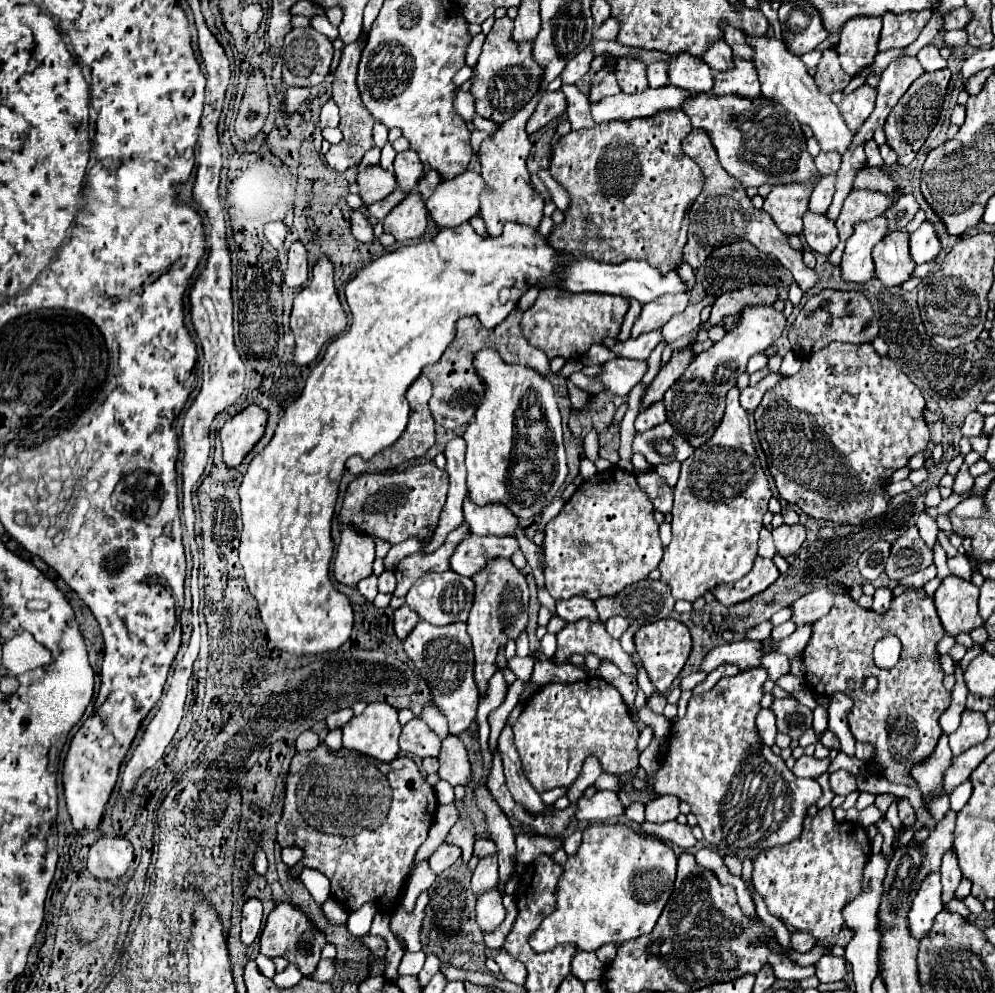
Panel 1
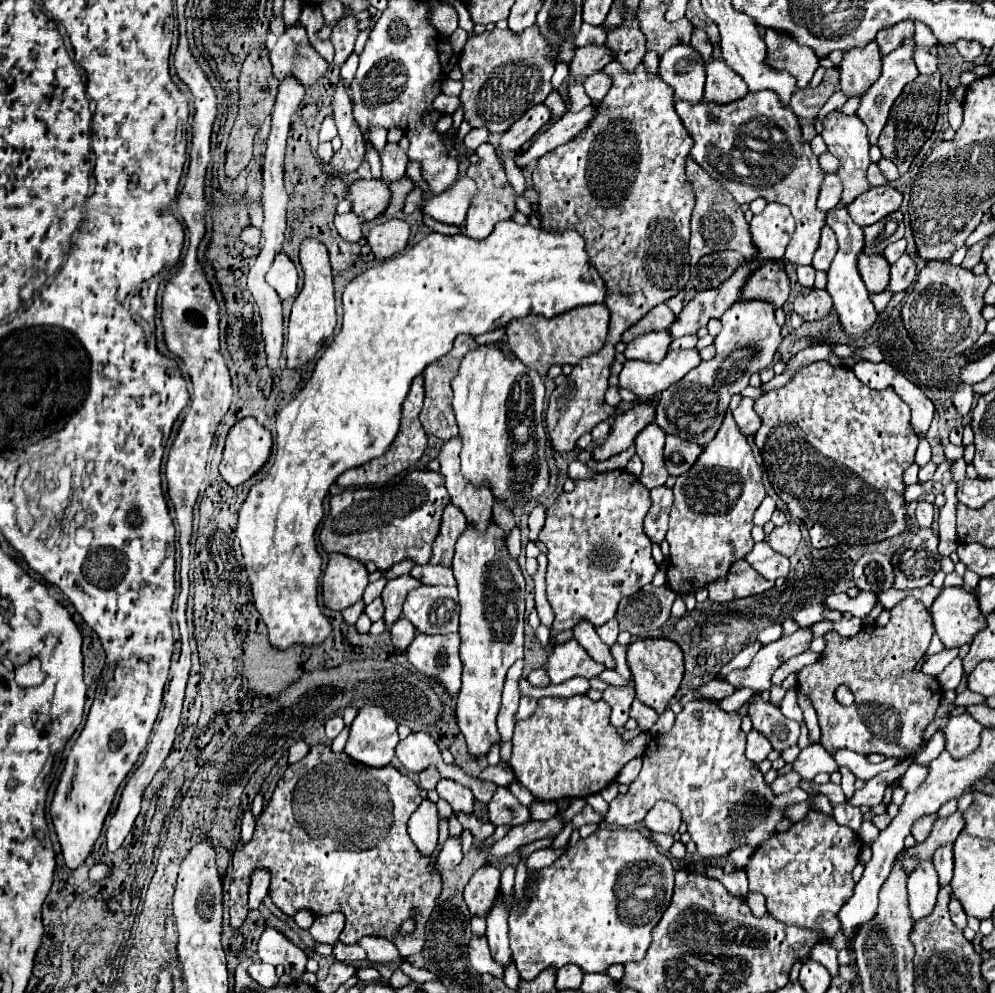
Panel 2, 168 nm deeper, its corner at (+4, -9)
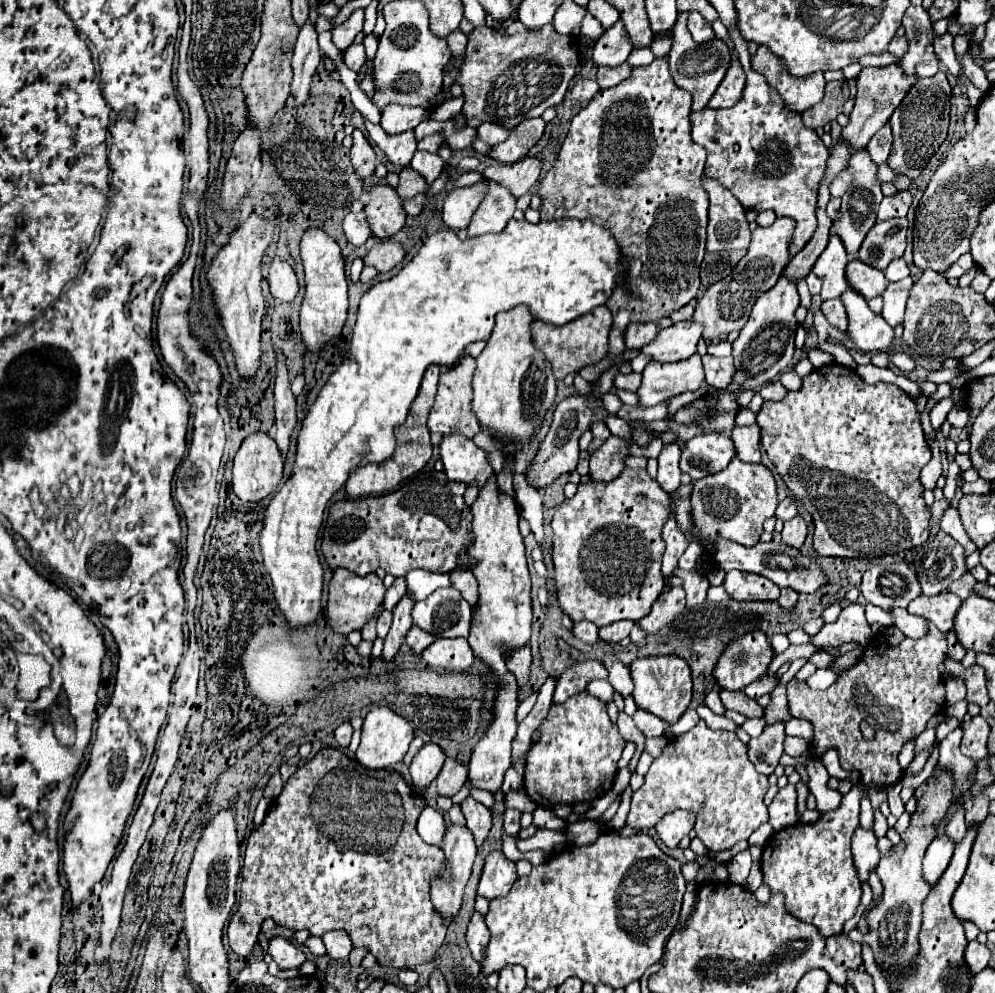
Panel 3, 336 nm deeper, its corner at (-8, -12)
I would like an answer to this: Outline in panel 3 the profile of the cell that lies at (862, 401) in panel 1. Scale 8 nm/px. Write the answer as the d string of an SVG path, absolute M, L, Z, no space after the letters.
M830 364L804 376L800 390L788 390L778 402L764 402L758 412L758 426L762 428L762 448L788 490L812 516L818 554L878 558L928 540L930 510L922 500L924 488L918 476L932 454L924 440L916 402L904 390L892 384L866 384L852 368Z

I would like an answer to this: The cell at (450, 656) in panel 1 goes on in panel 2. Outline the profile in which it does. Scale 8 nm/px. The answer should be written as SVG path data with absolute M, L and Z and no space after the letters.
M418 633L408 647L408 659L416 671L438 679L452 697L460 691L462 661L458 655L460 635L424 635Z

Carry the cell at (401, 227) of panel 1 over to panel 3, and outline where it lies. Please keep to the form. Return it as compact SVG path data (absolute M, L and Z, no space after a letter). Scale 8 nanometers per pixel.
M380 240L374 248L364 256L366 266L374 266L378 272L388 272L404 258L404 246L396 240Z

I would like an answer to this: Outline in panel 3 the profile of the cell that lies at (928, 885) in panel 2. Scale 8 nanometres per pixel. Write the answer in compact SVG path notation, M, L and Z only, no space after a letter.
M948 836L934 838L932 844L928 846L922 870L924 870L924 878L930 886L934 886L940 880L940 874L944 874L944 870L948 868L952 852L954 852L954 844Z

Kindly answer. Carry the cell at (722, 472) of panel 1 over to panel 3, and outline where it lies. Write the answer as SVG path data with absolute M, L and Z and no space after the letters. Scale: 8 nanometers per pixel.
M736 454L736 458L732 458L732 464L720 470L720 474L710 474L708 478L694 482L690 502L692 526L700 530L702 538L708 538L710 542L720 542L720 538L724 538L742 546L754 546L760 540L762 522L774 516L774 510L778 506L776 480L770 468L764 464L740 462Z

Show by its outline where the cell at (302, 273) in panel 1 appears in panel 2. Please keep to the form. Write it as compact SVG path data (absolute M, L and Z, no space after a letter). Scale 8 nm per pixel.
M284 253L274 257L274 263L272 263L270 271L266 273L266 283L272 285L282 299L296 295L298 271L296 271L294 263Z

